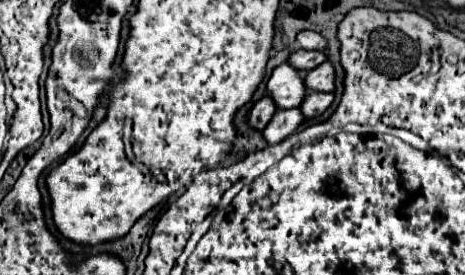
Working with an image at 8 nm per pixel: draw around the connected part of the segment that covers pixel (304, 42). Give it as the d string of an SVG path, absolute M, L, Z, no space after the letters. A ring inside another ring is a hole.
M301 31L301 33L297 33L297 43L303 47L303 49L325 49L325 45L327 45L327 41L319 35L319 33L315 33L315 31Z

